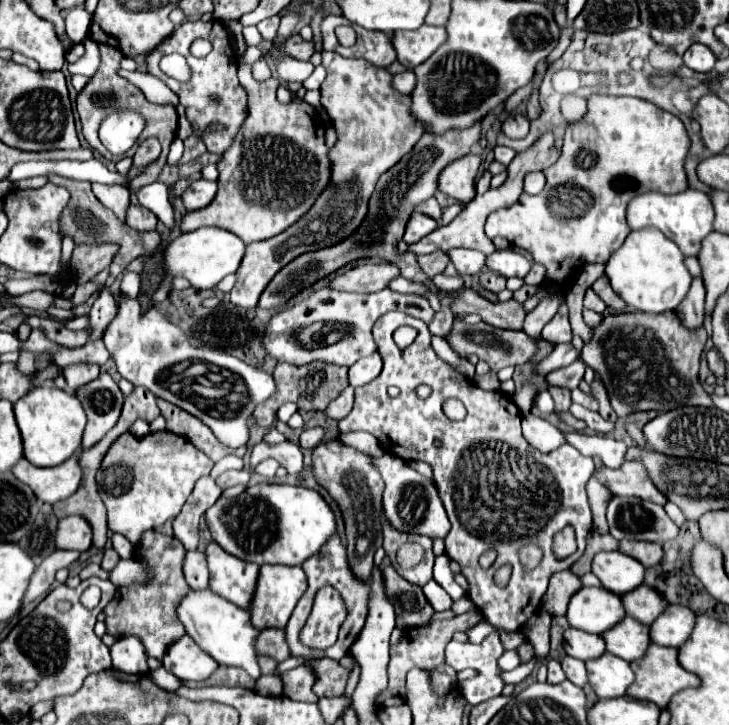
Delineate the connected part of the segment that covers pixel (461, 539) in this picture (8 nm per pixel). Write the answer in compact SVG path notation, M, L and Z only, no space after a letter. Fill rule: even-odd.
M387 312L373 324L373 340L377 344L377 352L383 358L383 370L375 382L369 382L363 388L355 388L353 410L343 420L339 420L339 430L341 432L365 430L379 440L379 444L385 452L391 452L403 460L409 460L409 458L423 460L433 468L435 486L439 490L439 496L443 500L443 506L445 506L449 522L451 522L451 530L445 536L445 554L461 566L461 574L469 582L469 598L483 612L487 622L493 626L499 626L507 632L517 632L539 608L539 602L547 590L547 582L549 582L551 574L571 568L571 564L585 550L585 538L591 532L591 522L593 522L585 486L595 470L593 460L581 456L579 450L573 448L571 444L565 444L549 454L543 454L543 452L531 448L521 434L521 426L519 426L521 413L519 408L511 402L511 398L507 398L501 392L487 392L487 390L477 388L473 384L473 380L465 378L461 372L457 372L453 366L449 366L445 360L441 360L431 346L431 334L423 320L411 318L403 312ZM399 326L411 326L417 330L417 338L407 348L399 348L393 340L393 332ZM421 384L427 384L431 388L431 394L425 400L417 396L417 386L421 386ZM389 386L397 386L401 390L399 396L391 398L387 394ZM447 398L459 398L465 404L467 416L463 420L453 422L443 414L441 404ZM435 440L439 440L441 446L437 446ZM565 526L575 528L577 550L571 556L559 560L553 554L553 536L555 536L555 532L561 532ZM529 542L539 544L545 552L545 558L541 560L541 564L535 570L523 572L521 562L517 558L517 550ZM489 548L497 550L499 558L489 570L483 570L479 566L479 554L483 554ZM503 564L511 564L513 570L511 570L511 578L509 578L507 586L501 588L495 584L495 572Z

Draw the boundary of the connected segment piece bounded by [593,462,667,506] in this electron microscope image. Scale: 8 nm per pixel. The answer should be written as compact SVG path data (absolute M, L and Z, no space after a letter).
M625 462L617 470L603 466L593 476L617 496L639 496L641 500L651 500L661 506L667 502L667 498L653 486L641 462Z

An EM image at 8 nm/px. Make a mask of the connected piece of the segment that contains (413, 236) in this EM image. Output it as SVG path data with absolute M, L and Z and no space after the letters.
M413 212L411 218L409 218L409 222L407 222L403 240L405 240L407 244L413 244L413 242L421 240L423 236L427 236L435 226L437 226L437 222L435 222L433 218L423 216L423 214L419 214L419 212Z

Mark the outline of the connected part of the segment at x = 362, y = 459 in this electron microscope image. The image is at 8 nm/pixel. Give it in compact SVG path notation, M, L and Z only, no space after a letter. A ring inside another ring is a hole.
M327 440L313 450L313 474L315 480L329 492L329 496L337 502L337 506L343 512L349 568L355 572L355 576L359 576L359 580L369 580L373 570L373 552L383 544L381 532L383 480L379 476L379 470L371 464L371 458L367 454L343 446L337 440ZM369 522L373 524L373 530L369 530Z

